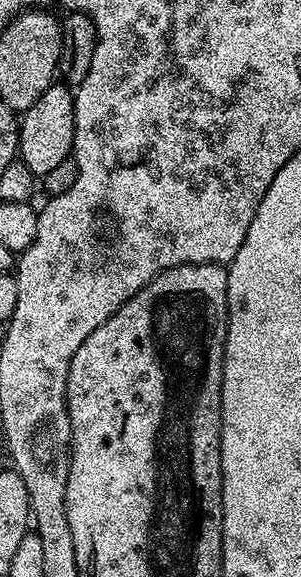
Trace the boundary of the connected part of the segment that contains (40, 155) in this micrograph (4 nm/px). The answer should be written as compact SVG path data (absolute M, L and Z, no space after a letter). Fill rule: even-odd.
M53 83L19 118L18 157L36 179L42 179L46 171L54 171L58 163L62 163L70 156L76 134L75 106L73 90L63 83Z

